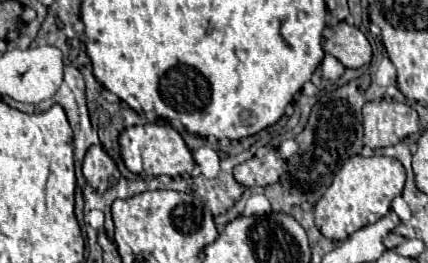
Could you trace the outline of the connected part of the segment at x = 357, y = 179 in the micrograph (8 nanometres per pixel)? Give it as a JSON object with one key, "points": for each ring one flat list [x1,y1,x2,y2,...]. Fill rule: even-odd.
{"points":[[353,155,337,171,331,187,317,201,315,225,327,239,343,241,361,227,371,225,381,217,385,217,391,209,391,201,397,195,401,195,403,185,405,185,405,169,397,159,383,155,373,155,373,157]]}

